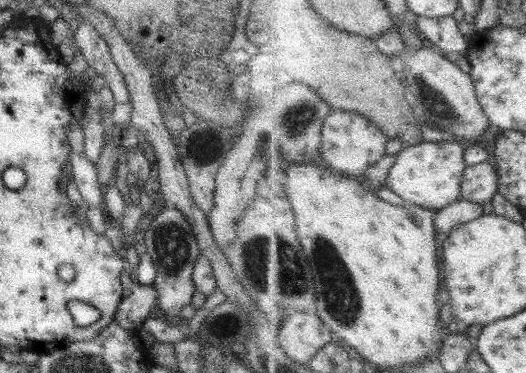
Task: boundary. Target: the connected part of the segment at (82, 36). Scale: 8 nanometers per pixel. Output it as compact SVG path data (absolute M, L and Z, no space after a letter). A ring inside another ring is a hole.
M84 20L77 22L73 40L87 65L104 81L104 86L112 93L115 103L125 103L129 94L122 74L112 62L109 48L97 30Z

